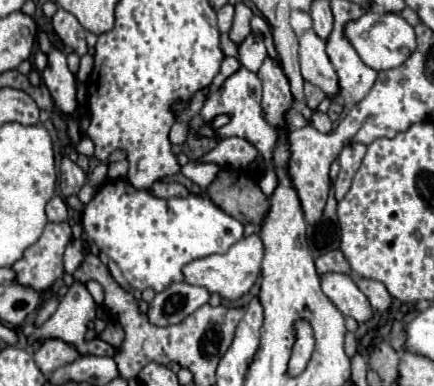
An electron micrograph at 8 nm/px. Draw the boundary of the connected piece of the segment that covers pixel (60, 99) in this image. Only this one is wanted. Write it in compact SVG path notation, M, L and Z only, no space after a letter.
M53 49L47 55L47 59L49 59L49 63L41 73L43 83L51 91L51 97L55 101L57 109L61 109L63 113L75 113L75 105L77 105L75 103L75 77L67 69L65 55L61 51Z

